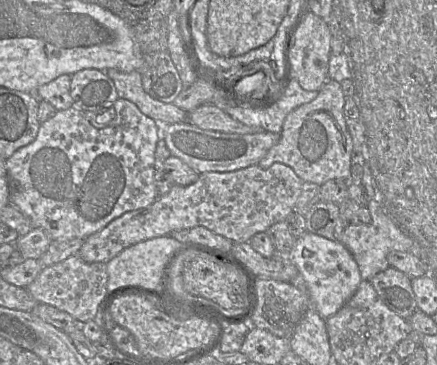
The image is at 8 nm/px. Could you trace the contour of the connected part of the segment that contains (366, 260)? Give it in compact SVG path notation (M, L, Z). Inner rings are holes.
M369 200L366 207L371 214L371 222L346 226L341 240L353 255L362 280L370 280L378 272L387 269L387 256L391 251L415 252L415 241L390 218L378 201Z

